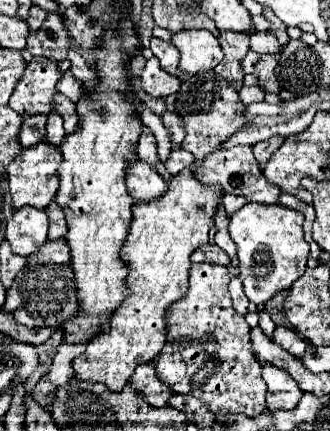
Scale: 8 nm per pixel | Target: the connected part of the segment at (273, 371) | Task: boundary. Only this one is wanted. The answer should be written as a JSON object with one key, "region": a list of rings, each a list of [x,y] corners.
{"region":[[[266,363],[262,367],[262,377],[268,385],[266,391],[266,407],[270,411],[278,409],[294,409],[302,397],[302,389],[296,385],[296,381],[280,367]]]}

